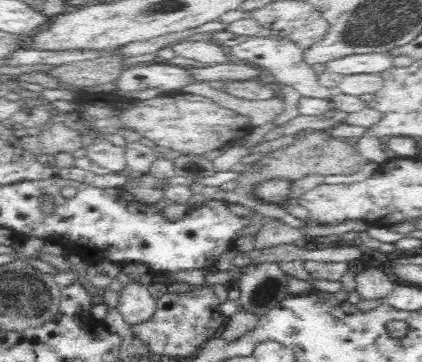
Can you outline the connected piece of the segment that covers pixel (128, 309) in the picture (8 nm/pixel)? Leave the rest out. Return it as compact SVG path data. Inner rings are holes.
M131 281L120 290L116 307L127 324L141 324L154 315L156 298L151 296L147 286Z

